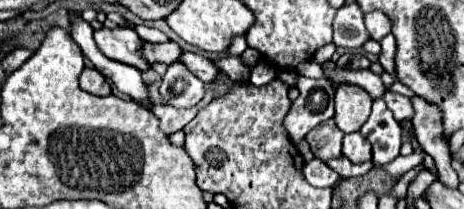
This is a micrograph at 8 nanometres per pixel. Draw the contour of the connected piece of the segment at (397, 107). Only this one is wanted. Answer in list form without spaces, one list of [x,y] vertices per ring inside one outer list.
[[[384,92],[382,100],[384,100],[386,106],[392,110],[394,118],[396,118],[398,122],[412,118],[412,104],[410,104],[410,98],[400,96],[400,94],[396,94],[396,92]]]

